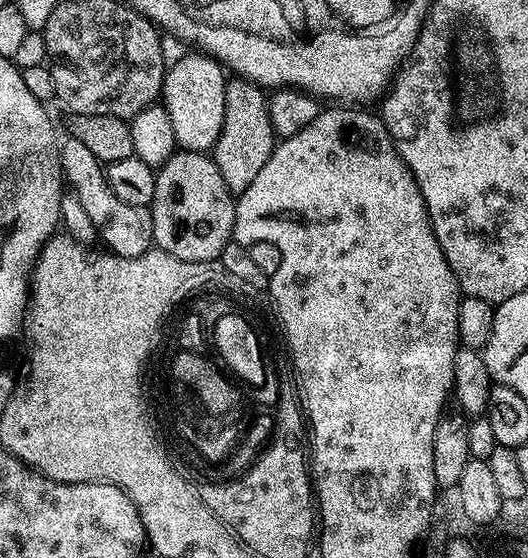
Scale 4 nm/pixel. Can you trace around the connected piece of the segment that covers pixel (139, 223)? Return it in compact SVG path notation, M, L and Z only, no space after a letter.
M70 137L67 138L67 143L61 144L60 166L69 188L79 195L85 212L91 217L92 224L97 231L97 238L101 242L106 242L105 246L113 254L131 259L137 255L143 255L145 251L155 246L154 222L150 216L151 208L128 205L128 201L120 201L120 197L116 197L116 193L112 193L108 185L103 164L99 163L94 154L81 141Z

